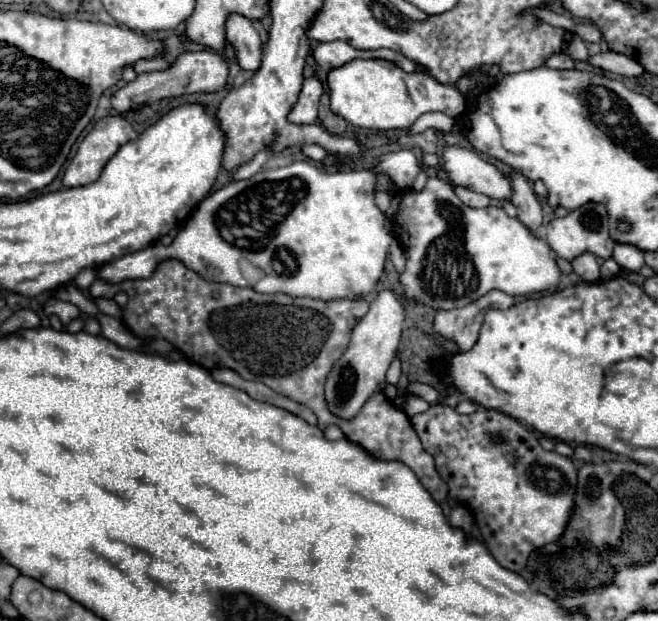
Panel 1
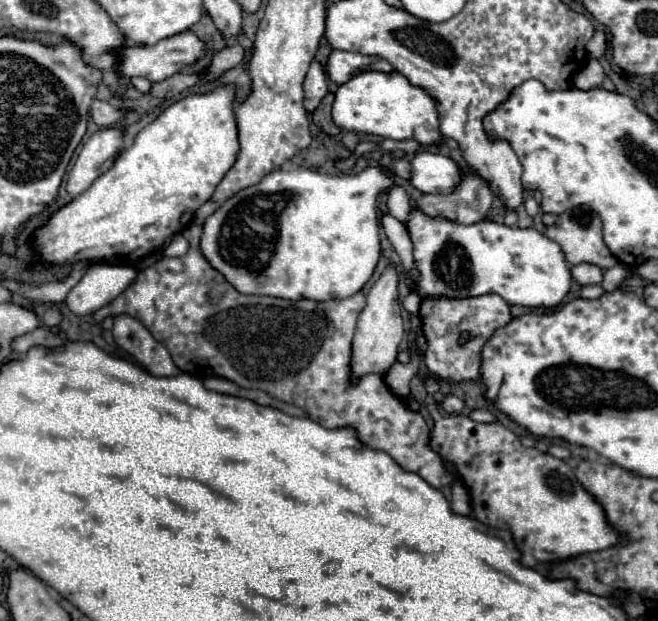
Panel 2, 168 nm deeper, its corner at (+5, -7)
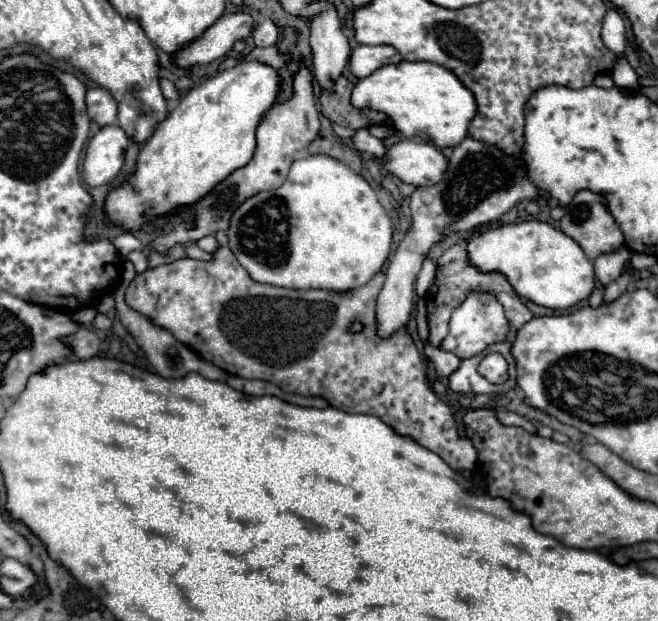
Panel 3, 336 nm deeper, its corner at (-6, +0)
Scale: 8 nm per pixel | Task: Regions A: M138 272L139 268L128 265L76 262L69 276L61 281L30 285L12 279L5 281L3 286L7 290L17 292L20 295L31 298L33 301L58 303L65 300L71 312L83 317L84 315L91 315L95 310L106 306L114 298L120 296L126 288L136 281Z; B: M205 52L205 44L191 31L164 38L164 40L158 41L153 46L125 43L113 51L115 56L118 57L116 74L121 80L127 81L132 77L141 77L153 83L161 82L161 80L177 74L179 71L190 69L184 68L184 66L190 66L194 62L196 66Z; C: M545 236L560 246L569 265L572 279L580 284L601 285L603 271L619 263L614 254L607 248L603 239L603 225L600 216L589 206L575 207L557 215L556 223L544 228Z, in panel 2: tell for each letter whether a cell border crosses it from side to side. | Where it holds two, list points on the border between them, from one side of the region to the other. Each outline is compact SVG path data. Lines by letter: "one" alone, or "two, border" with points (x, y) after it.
A: two, border (88, 264), (80, 280), (65, 295), (65, 299)
B: one
C: two, border (570, 266), (586, 262), (595, 264), (603, 270)

